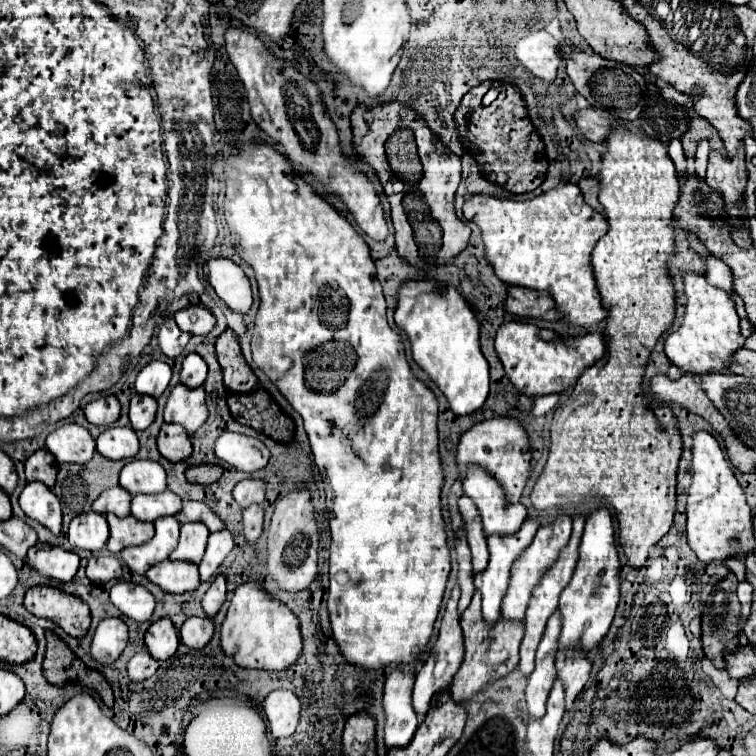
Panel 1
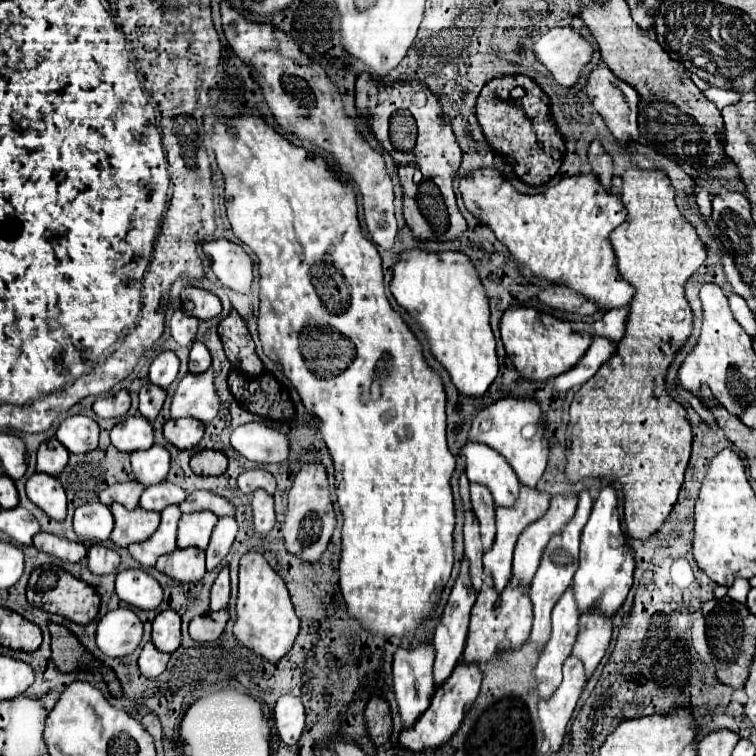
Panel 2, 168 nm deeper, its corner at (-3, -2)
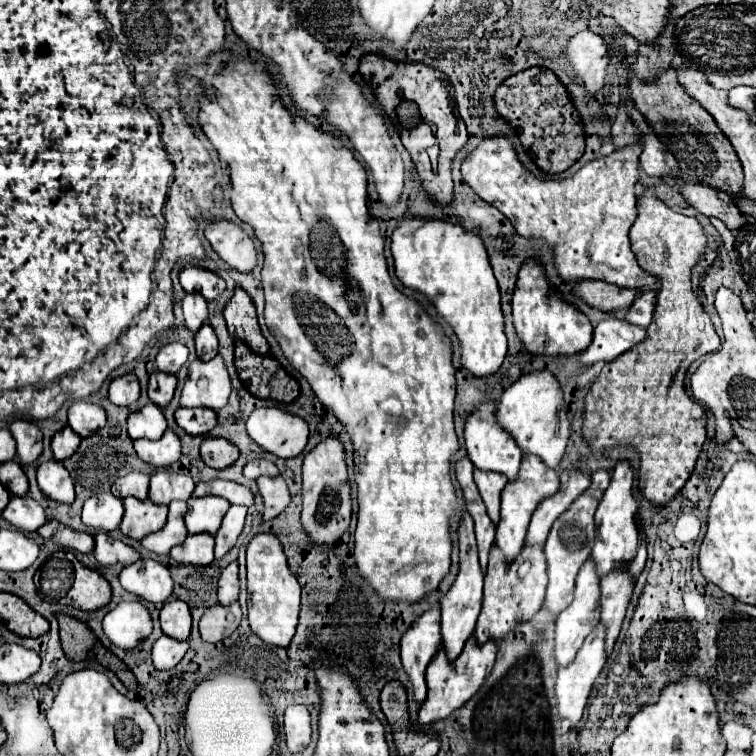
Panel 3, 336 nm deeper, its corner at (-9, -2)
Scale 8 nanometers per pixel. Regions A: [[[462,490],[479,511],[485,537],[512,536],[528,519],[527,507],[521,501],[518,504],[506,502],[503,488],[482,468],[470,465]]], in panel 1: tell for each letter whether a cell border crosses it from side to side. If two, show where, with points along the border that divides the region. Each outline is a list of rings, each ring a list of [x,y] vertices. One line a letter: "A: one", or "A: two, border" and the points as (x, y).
A: one

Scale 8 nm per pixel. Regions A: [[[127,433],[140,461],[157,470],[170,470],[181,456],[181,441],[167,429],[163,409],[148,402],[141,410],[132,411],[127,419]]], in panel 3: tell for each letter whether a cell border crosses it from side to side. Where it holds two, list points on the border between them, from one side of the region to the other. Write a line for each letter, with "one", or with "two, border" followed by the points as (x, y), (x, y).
A: two, border (166, 428), (158, 439), (140, 438), (133, 441)

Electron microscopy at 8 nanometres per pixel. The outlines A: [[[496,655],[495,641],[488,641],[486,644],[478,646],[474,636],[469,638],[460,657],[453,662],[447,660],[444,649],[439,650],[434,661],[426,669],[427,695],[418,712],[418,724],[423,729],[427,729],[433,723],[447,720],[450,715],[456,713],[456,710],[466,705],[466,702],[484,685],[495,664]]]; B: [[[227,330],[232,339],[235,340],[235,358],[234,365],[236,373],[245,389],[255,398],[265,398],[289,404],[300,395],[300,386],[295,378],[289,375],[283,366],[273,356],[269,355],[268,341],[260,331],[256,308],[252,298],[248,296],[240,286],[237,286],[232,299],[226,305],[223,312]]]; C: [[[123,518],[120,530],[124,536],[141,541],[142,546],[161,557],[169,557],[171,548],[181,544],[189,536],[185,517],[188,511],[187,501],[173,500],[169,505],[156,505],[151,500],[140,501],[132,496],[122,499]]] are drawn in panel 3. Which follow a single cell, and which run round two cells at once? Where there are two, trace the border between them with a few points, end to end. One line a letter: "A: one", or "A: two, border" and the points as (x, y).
A: one
B: two, border (235, 341), (239, 339), (253, 352), (260, 355), (268, 355)
C: two, border (168, 505), (166, 520), (163, 526), (153, 533), (148, 533), (140, 540)

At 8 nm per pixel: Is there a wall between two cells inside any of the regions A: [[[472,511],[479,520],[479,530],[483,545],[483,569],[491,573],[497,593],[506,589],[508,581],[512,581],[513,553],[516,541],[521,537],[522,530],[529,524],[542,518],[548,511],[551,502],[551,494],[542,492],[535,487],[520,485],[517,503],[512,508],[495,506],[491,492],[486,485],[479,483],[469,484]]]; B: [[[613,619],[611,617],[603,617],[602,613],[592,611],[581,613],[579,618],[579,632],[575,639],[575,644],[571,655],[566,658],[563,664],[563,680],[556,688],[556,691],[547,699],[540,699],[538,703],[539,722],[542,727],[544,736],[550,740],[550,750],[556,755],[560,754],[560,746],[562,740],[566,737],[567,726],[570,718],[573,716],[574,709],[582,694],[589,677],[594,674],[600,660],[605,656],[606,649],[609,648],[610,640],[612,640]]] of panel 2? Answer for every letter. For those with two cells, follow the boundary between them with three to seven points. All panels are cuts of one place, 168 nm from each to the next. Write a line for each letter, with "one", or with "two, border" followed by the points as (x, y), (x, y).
A: two, border (496, 506), (494, 510), (495, 536), (489, 548), (483, 551)
B: two, border (571, 655), (573, 654), (582, 662), (588, 677)

